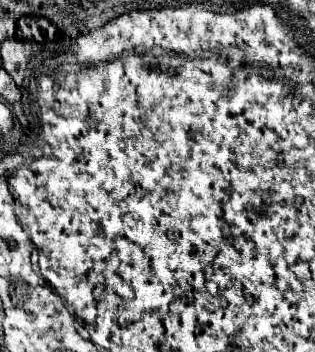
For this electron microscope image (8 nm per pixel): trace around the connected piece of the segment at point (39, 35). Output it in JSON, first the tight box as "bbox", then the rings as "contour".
{"bbox":[16,17,56,43],"contour":[[[22,17],[16,21],[18,39],[34,39],[38,43],[52,41],[56,37],[56,27],[48,23],[44,17]]]}

